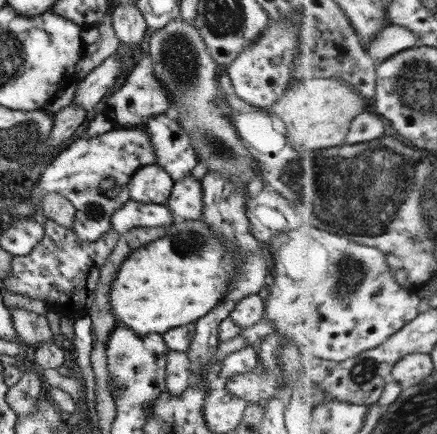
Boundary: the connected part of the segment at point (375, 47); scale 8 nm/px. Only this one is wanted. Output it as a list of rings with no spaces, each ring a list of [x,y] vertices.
[[[389,24],[373,42],[365,45],[371,57],[382,58],[381,61],[411,47],[421,46],[421,36],[401,24]]]

